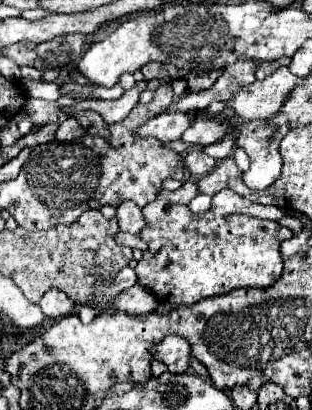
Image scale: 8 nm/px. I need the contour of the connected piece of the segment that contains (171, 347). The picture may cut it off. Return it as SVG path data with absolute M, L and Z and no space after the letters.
M181 335L165 337L157 343L153 343L149 351L153 353L155 359L163 361L171 373L181 373L181 371L185 373L189 369L191 347L189 347L187 339L183 339Z

